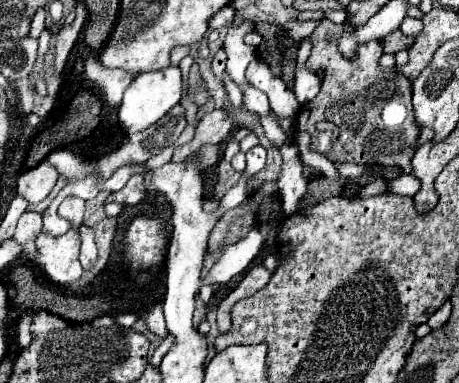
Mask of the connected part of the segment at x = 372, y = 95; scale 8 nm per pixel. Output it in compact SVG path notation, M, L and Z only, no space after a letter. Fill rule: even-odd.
M322 20L310 34L312 50L306 60L306 68L314 73L322 70L324 78L320 94L300 108L296 116L296 132L308 132L312 138L310 148L324 154L330 162L400 166L406 174L410 174L410 160L414 156L414 144L418 138L410 102L412 88L408 80L404 80L404 76L400 76L394 68L380 70L378 66L378 60L382 56L380 42L360 44L356 56L346 60L338 50L338 40L342 38L344 30L346 30L344 24L336 26L330 20ZM392 102L398 102L398 120L384 118L384 106L390 106ZM322 120L338 126L340 134L336 140L332 140L330 132L316 130L316 122Z

